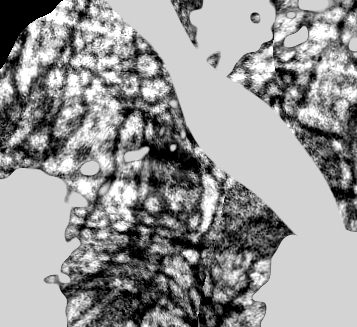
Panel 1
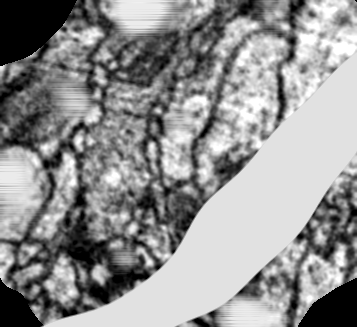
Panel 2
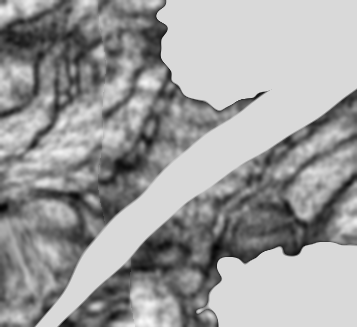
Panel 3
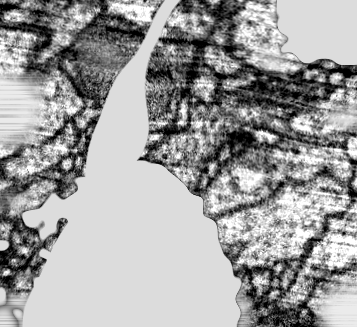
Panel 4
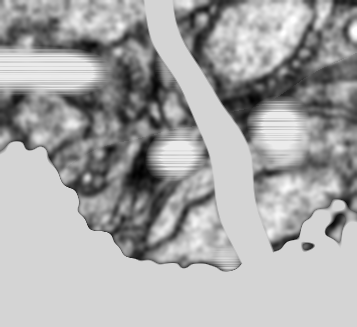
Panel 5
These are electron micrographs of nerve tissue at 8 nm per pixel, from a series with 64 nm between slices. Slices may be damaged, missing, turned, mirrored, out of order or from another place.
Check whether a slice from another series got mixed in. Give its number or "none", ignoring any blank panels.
none

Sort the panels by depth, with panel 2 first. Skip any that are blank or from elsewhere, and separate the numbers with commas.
2, 3, 4, 1, 5

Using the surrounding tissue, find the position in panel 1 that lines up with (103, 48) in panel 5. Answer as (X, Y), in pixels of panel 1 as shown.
(264, 247)

